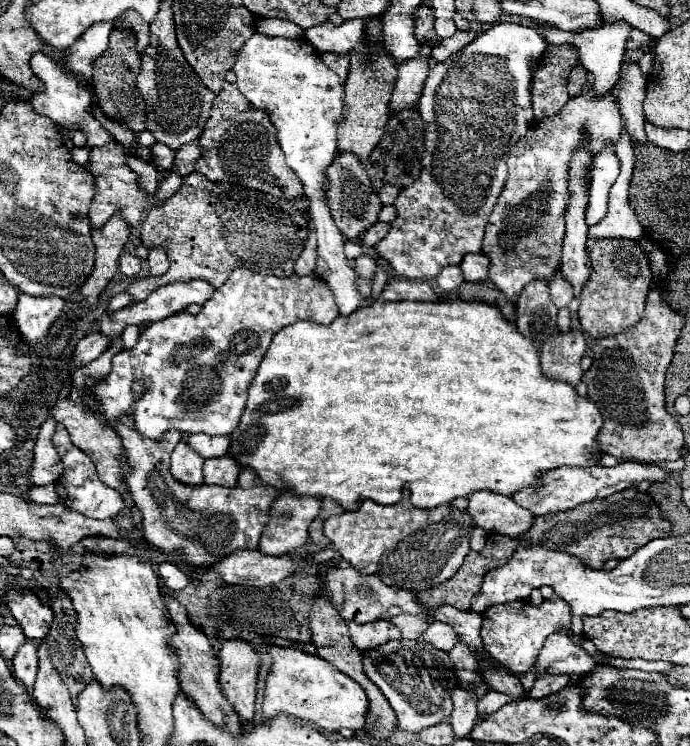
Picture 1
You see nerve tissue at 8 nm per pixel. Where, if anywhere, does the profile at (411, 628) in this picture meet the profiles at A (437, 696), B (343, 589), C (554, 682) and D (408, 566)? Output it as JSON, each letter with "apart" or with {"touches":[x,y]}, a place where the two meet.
{"A":{"touches":[411,639]},"B":{"touches":[408,613]},"C":"apart","D":"apart"}

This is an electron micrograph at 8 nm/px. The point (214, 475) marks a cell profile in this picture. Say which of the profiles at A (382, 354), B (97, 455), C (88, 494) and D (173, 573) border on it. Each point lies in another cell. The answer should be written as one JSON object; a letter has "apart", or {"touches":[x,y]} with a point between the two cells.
{"A":{"touches":[233,459]},"B":"apart","C":"apart","D":"apart"}

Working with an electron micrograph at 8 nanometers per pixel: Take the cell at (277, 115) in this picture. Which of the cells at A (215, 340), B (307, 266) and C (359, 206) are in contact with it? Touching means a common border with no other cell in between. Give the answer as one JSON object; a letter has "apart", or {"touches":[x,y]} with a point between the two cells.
{"A":{"touches":[333,294]},"B":{"touches":[314,233]},"C":{"touches":[329,202]}}

